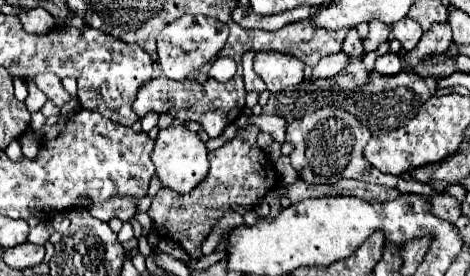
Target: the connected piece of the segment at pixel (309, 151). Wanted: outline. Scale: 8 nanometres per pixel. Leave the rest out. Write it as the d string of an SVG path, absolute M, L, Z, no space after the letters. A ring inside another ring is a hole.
M324 106L306 114L302 120L290 122L286 128L286 140L294 146L294 152L290 154L292 166L296 168L300 178L310 184L332 184L344 178L384 184L390 188L398 184L396 176L382 174L362 158L362 150L370 140L370 130L362 126L352 114L334 106Z

